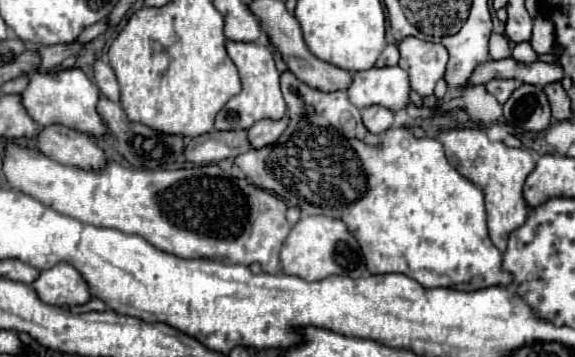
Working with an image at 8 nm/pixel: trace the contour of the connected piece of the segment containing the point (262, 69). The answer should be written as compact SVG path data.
M266 34L256 42L226 42L226 52L230 60L236 64L242 92L232 96L226 106L216 114L214 128L216 130L240 130L250 128L260 118L282 118L286 114L286 102L280 92L280 72L278 72L270 41Z

